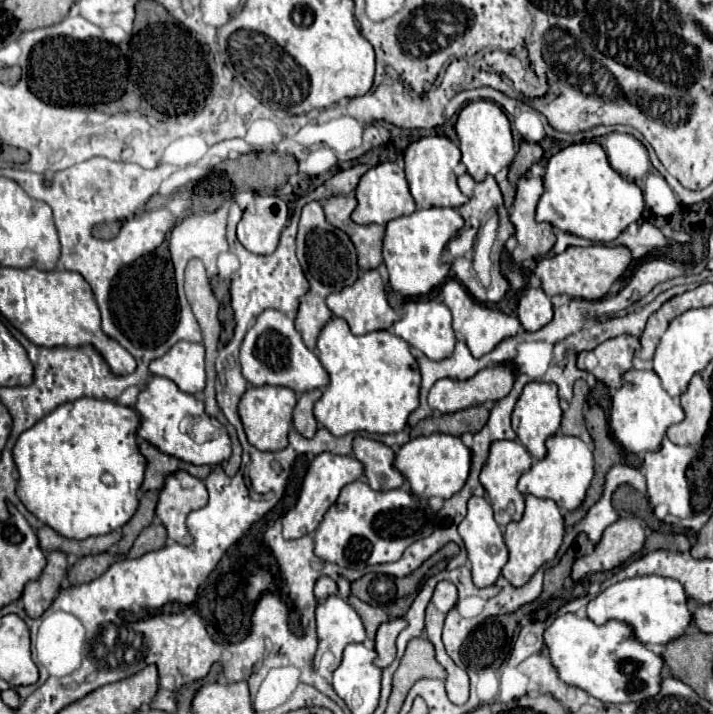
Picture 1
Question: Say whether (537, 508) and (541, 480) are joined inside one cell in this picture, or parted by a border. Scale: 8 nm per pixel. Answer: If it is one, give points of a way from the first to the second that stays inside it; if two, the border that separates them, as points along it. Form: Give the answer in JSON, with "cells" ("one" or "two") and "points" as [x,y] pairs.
{"cells":"two","points":[[525,496],[535,495],[535,497],[551,499],[551,501],[554,501],[557,504],[557,507],[559,507],[559,509],[563,512]]}

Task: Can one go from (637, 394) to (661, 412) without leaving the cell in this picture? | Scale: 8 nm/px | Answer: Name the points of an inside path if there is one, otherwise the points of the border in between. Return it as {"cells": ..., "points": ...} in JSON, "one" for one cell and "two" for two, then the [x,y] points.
{"cells":"one","points":[[652,399]]}

